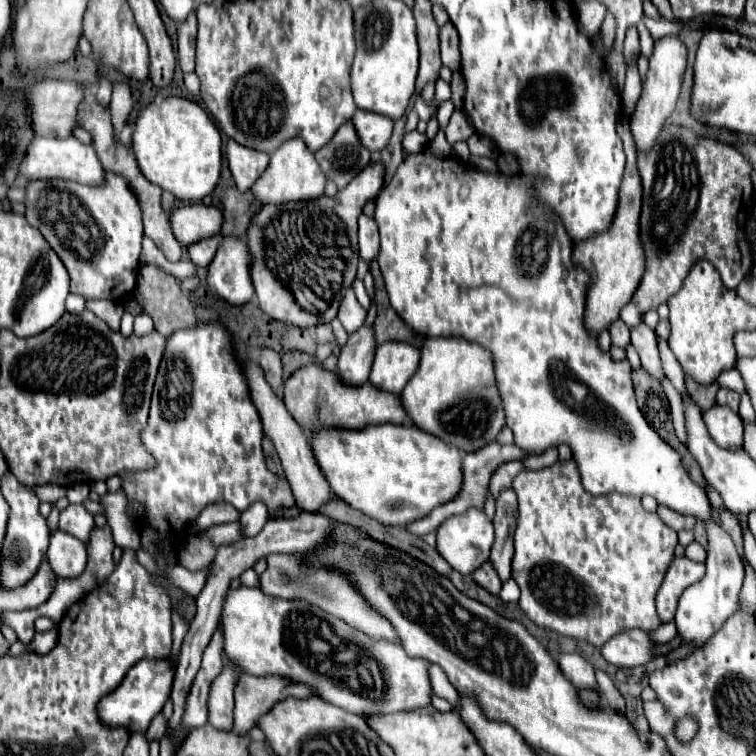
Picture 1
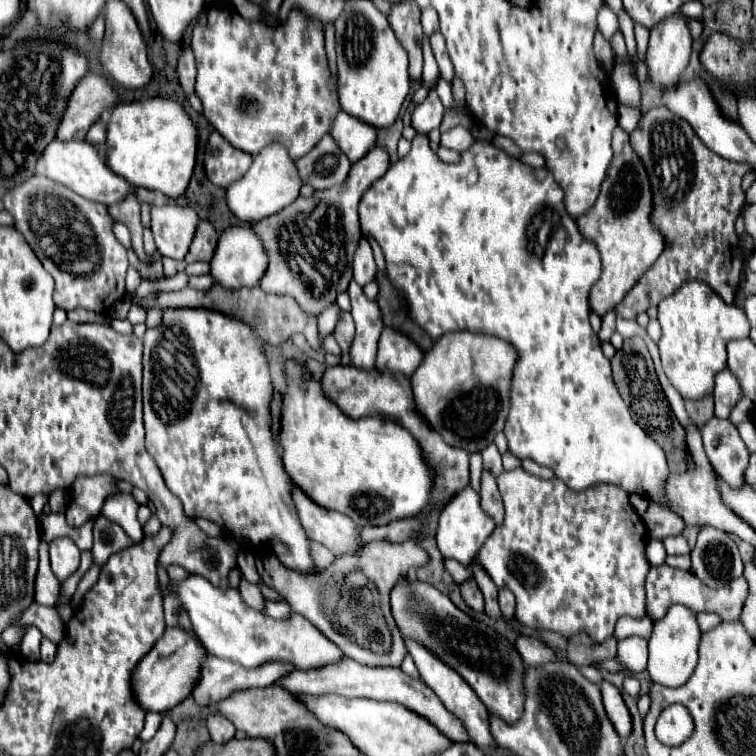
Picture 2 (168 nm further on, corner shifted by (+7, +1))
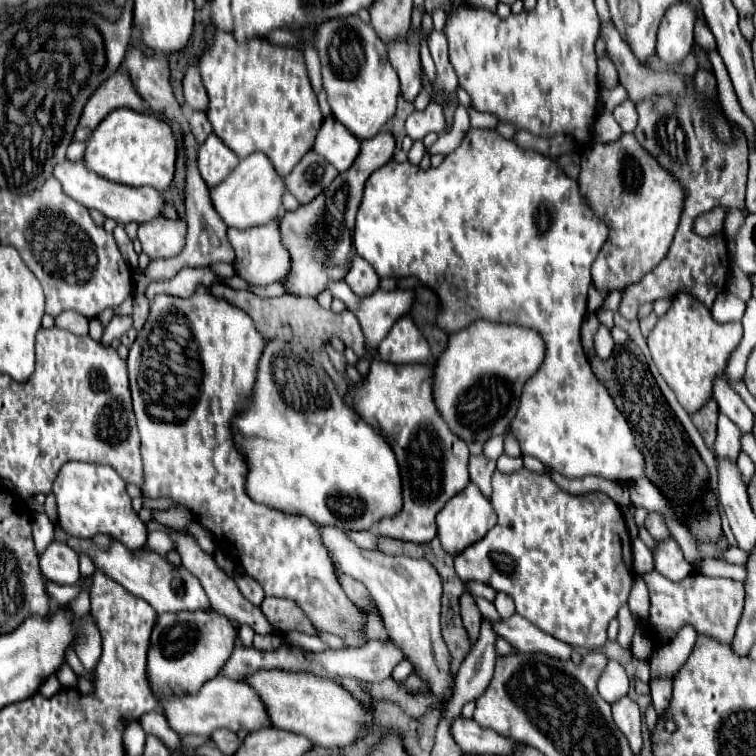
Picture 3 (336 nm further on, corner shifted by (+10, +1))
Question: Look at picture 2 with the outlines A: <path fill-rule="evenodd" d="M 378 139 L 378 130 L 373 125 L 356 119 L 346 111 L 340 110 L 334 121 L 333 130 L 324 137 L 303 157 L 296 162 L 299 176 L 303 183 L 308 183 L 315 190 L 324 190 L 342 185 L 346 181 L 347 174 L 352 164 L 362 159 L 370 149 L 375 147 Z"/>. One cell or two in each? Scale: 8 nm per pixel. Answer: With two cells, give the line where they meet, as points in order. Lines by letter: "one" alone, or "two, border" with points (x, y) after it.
A: two, border (331, 133), (336, 144), (352, 163)

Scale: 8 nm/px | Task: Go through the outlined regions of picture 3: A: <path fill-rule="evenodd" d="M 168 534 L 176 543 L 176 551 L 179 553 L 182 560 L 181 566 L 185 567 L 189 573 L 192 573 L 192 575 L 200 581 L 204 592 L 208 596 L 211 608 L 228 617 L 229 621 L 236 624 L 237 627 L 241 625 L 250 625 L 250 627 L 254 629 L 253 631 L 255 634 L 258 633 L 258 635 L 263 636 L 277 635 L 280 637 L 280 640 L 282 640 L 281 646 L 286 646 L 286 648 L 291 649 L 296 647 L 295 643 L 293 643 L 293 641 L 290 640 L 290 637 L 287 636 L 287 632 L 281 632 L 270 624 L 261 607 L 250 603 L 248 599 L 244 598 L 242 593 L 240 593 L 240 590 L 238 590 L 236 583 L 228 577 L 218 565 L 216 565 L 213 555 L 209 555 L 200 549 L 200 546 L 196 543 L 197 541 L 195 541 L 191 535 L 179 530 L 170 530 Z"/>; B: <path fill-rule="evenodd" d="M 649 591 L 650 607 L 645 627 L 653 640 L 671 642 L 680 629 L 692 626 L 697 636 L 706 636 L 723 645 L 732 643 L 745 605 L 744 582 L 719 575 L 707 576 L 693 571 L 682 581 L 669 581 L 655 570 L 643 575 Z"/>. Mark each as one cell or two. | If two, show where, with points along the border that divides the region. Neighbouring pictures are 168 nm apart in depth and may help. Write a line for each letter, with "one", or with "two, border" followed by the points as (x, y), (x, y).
A: one
B: one

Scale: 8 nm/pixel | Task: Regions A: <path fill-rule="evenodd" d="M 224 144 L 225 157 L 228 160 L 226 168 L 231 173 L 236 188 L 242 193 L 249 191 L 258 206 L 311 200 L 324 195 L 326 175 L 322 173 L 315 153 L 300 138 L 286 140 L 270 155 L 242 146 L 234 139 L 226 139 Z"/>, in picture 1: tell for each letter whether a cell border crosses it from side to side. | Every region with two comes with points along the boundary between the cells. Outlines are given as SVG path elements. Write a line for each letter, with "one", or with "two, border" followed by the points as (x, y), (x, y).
A: two, border (269, 155), (267, 165), (249, 188), (249, 191)

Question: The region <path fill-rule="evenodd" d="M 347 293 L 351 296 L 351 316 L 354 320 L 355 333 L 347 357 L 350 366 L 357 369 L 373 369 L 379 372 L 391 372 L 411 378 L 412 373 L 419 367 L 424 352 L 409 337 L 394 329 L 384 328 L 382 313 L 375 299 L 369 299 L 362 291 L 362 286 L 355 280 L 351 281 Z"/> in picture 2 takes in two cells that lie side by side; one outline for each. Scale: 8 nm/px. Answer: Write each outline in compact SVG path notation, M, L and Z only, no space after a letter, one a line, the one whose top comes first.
M351 281L347 293L351 296L351 316L354 320L355 333L347 357L350 366L357 369L373 369L376 363L378 342L384 329L382 313L375 299L369 299L362 291L362 286Z
M384 328L378 342L375 370L411 378L419 367L424 352L409 337L394 329Z

